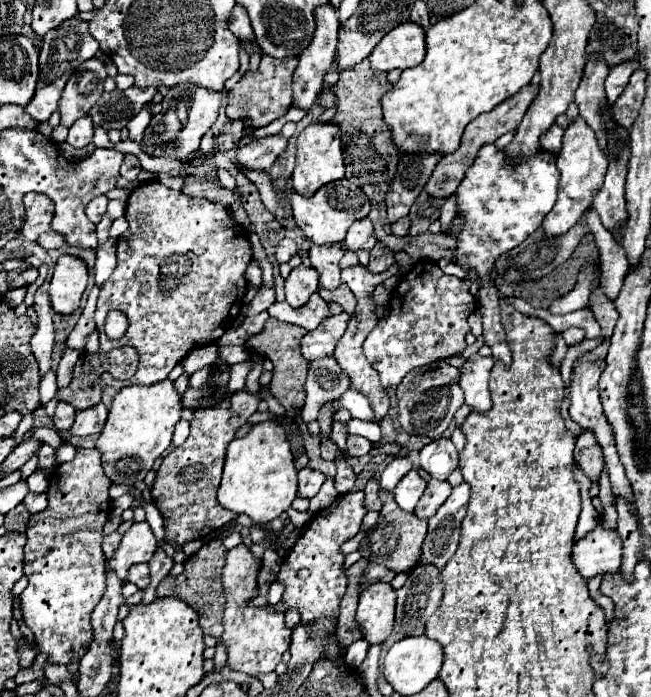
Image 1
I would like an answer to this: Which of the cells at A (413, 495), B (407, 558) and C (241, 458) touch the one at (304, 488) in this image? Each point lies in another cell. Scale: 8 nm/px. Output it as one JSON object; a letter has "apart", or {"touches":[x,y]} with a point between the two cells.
{"A":"apart","B":"apart","C":{"touches":[297,483]}}

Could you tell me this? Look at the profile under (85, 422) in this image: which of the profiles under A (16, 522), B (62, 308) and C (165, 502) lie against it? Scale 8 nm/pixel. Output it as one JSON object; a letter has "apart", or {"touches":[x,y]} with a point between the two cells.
{"A":"apart","B":"apart","C":"apart"}

